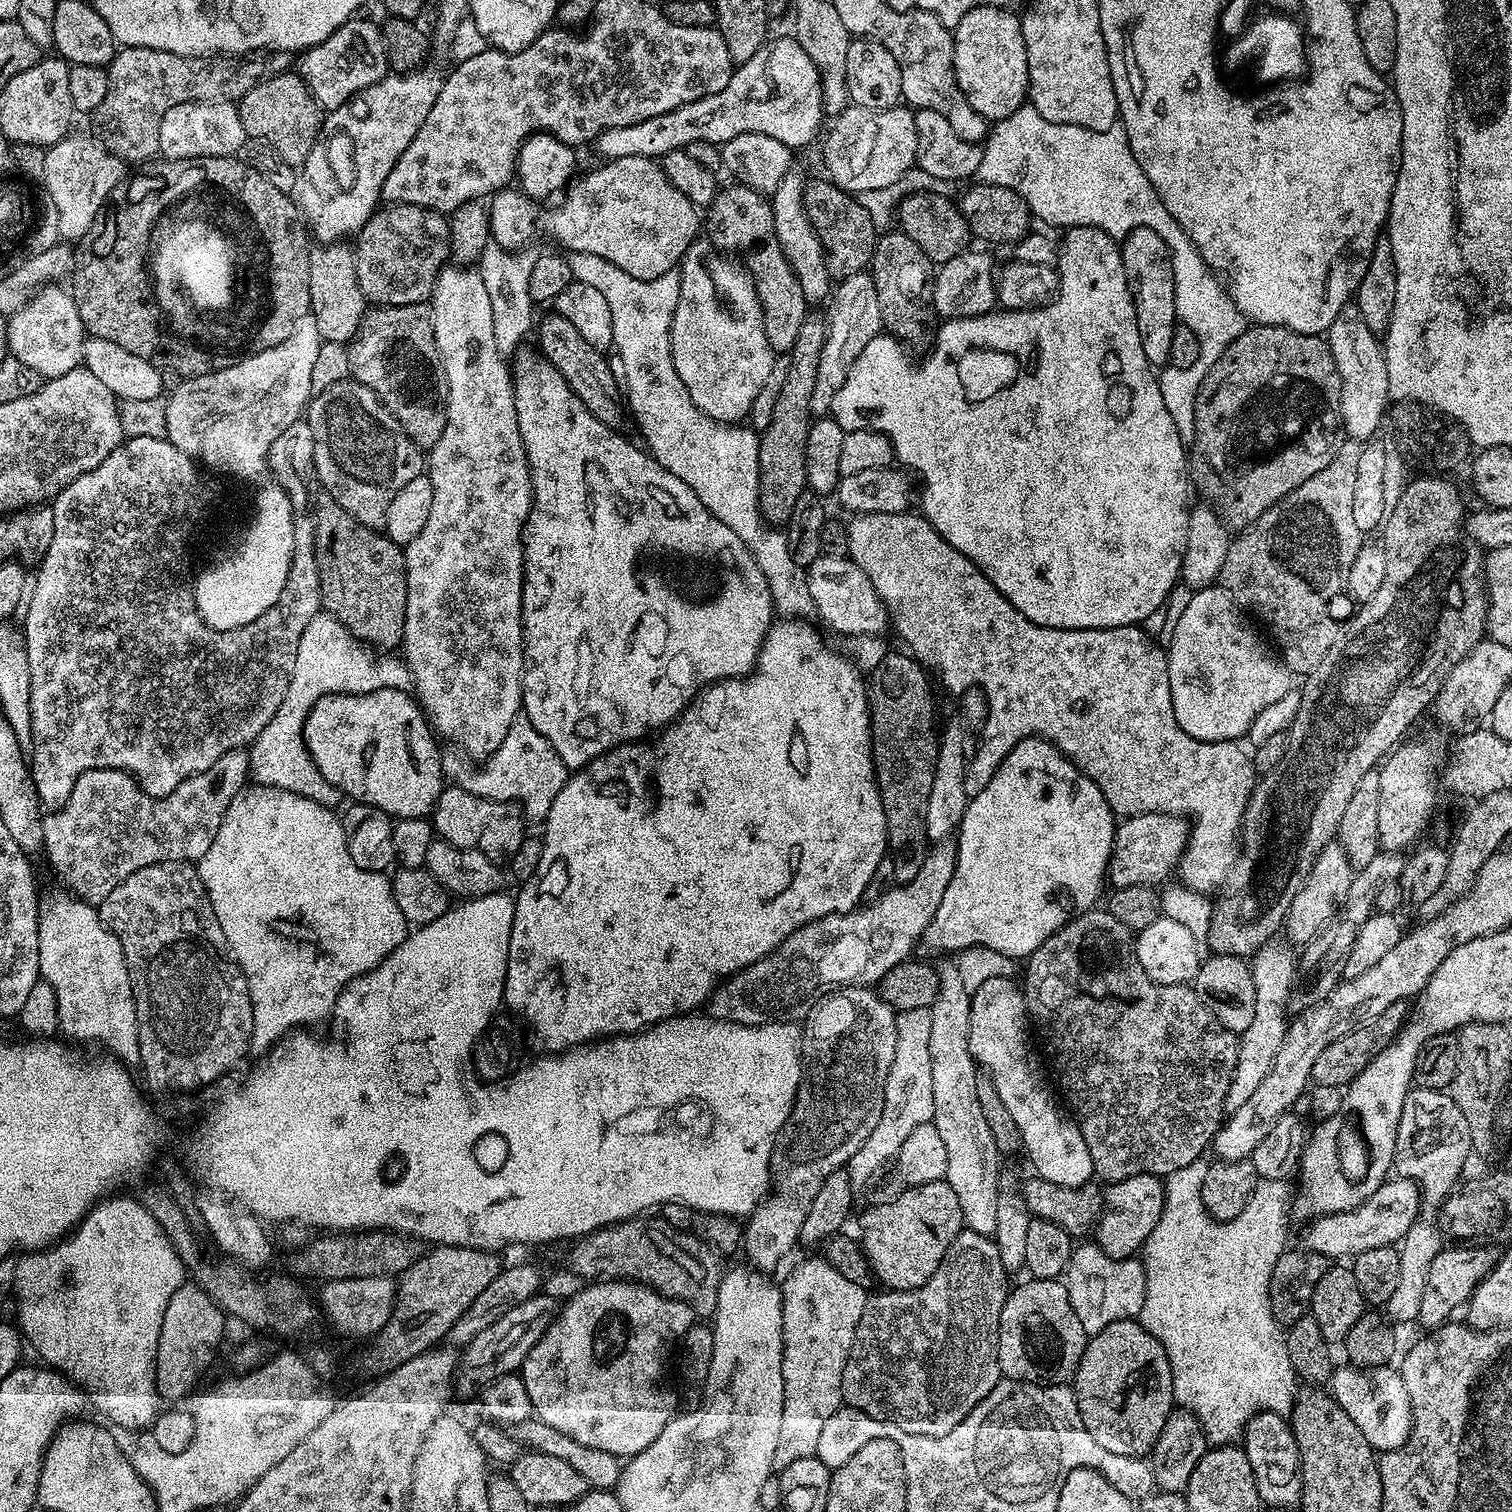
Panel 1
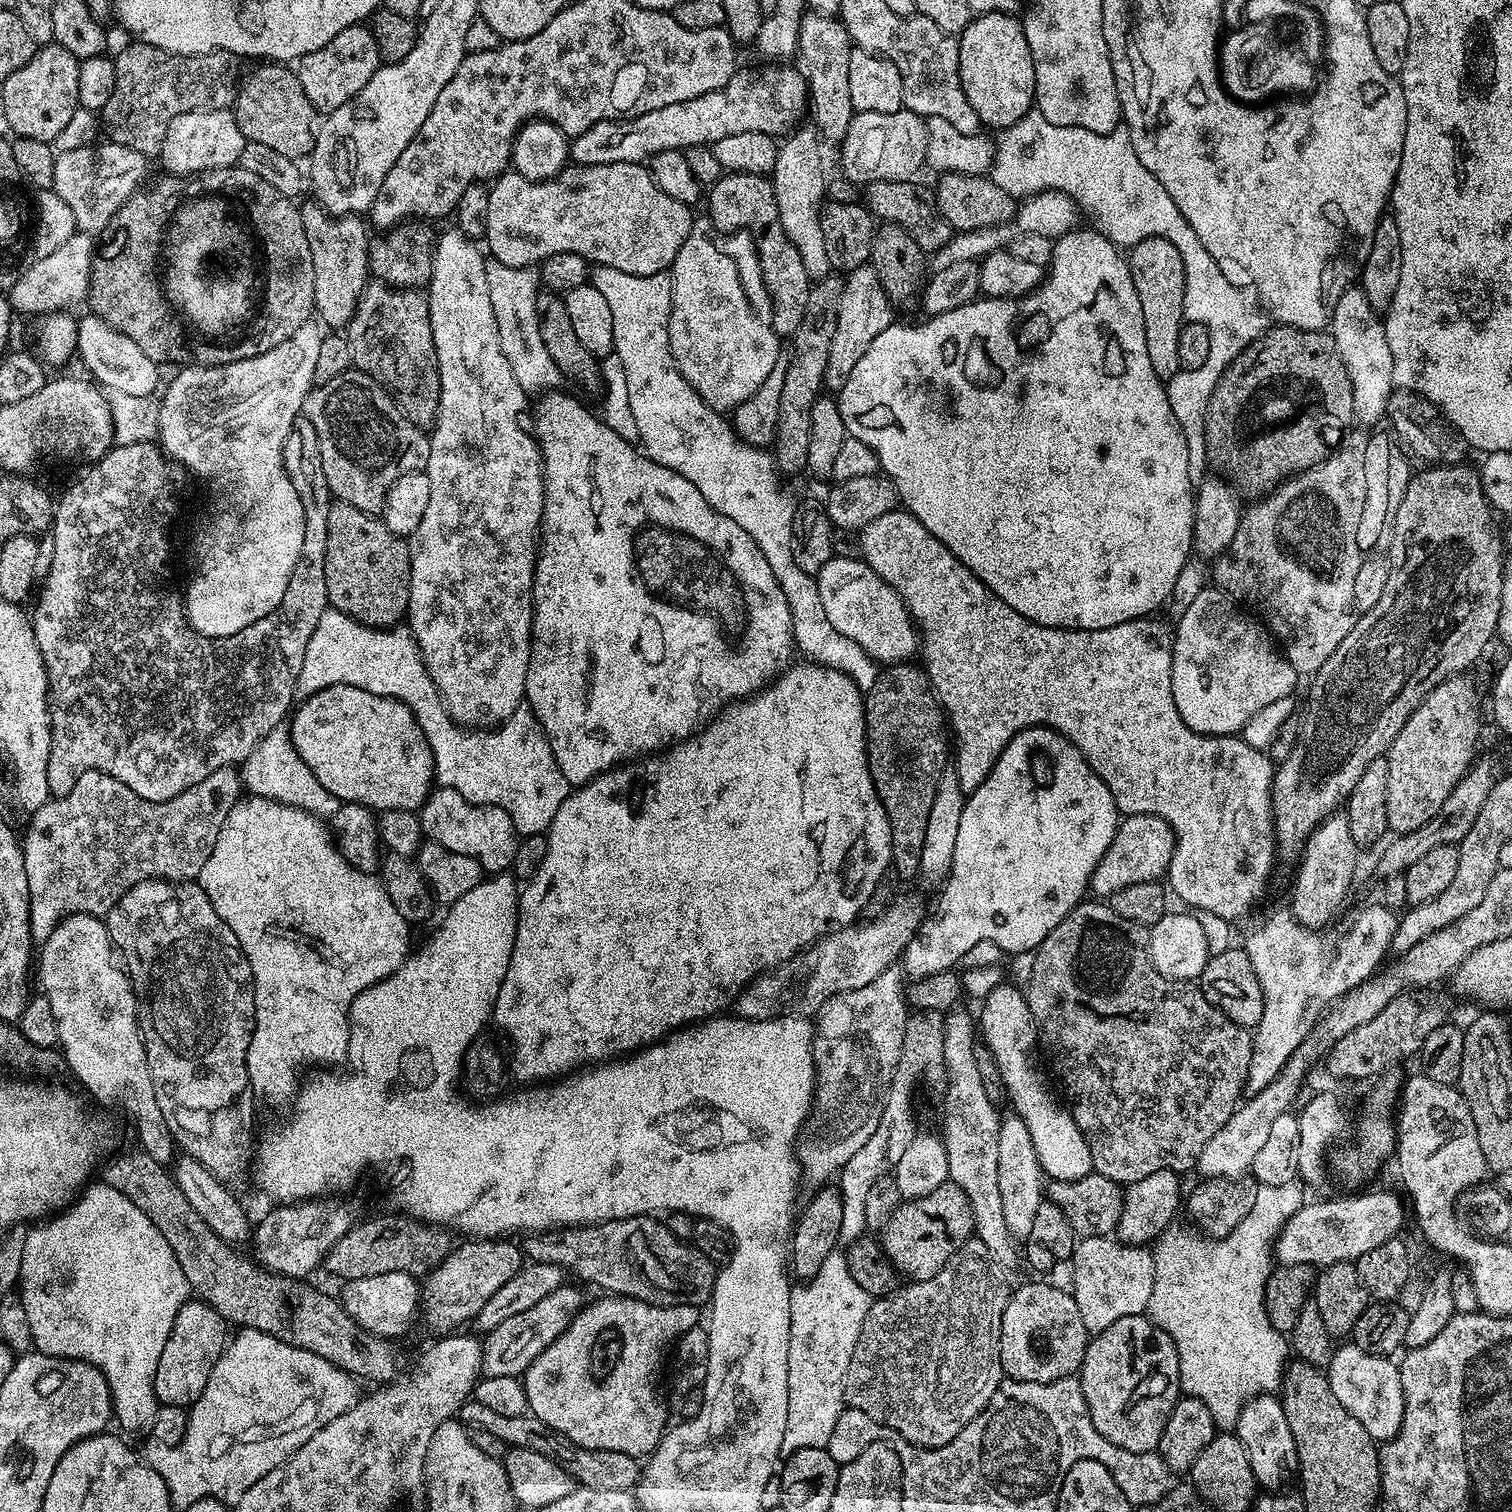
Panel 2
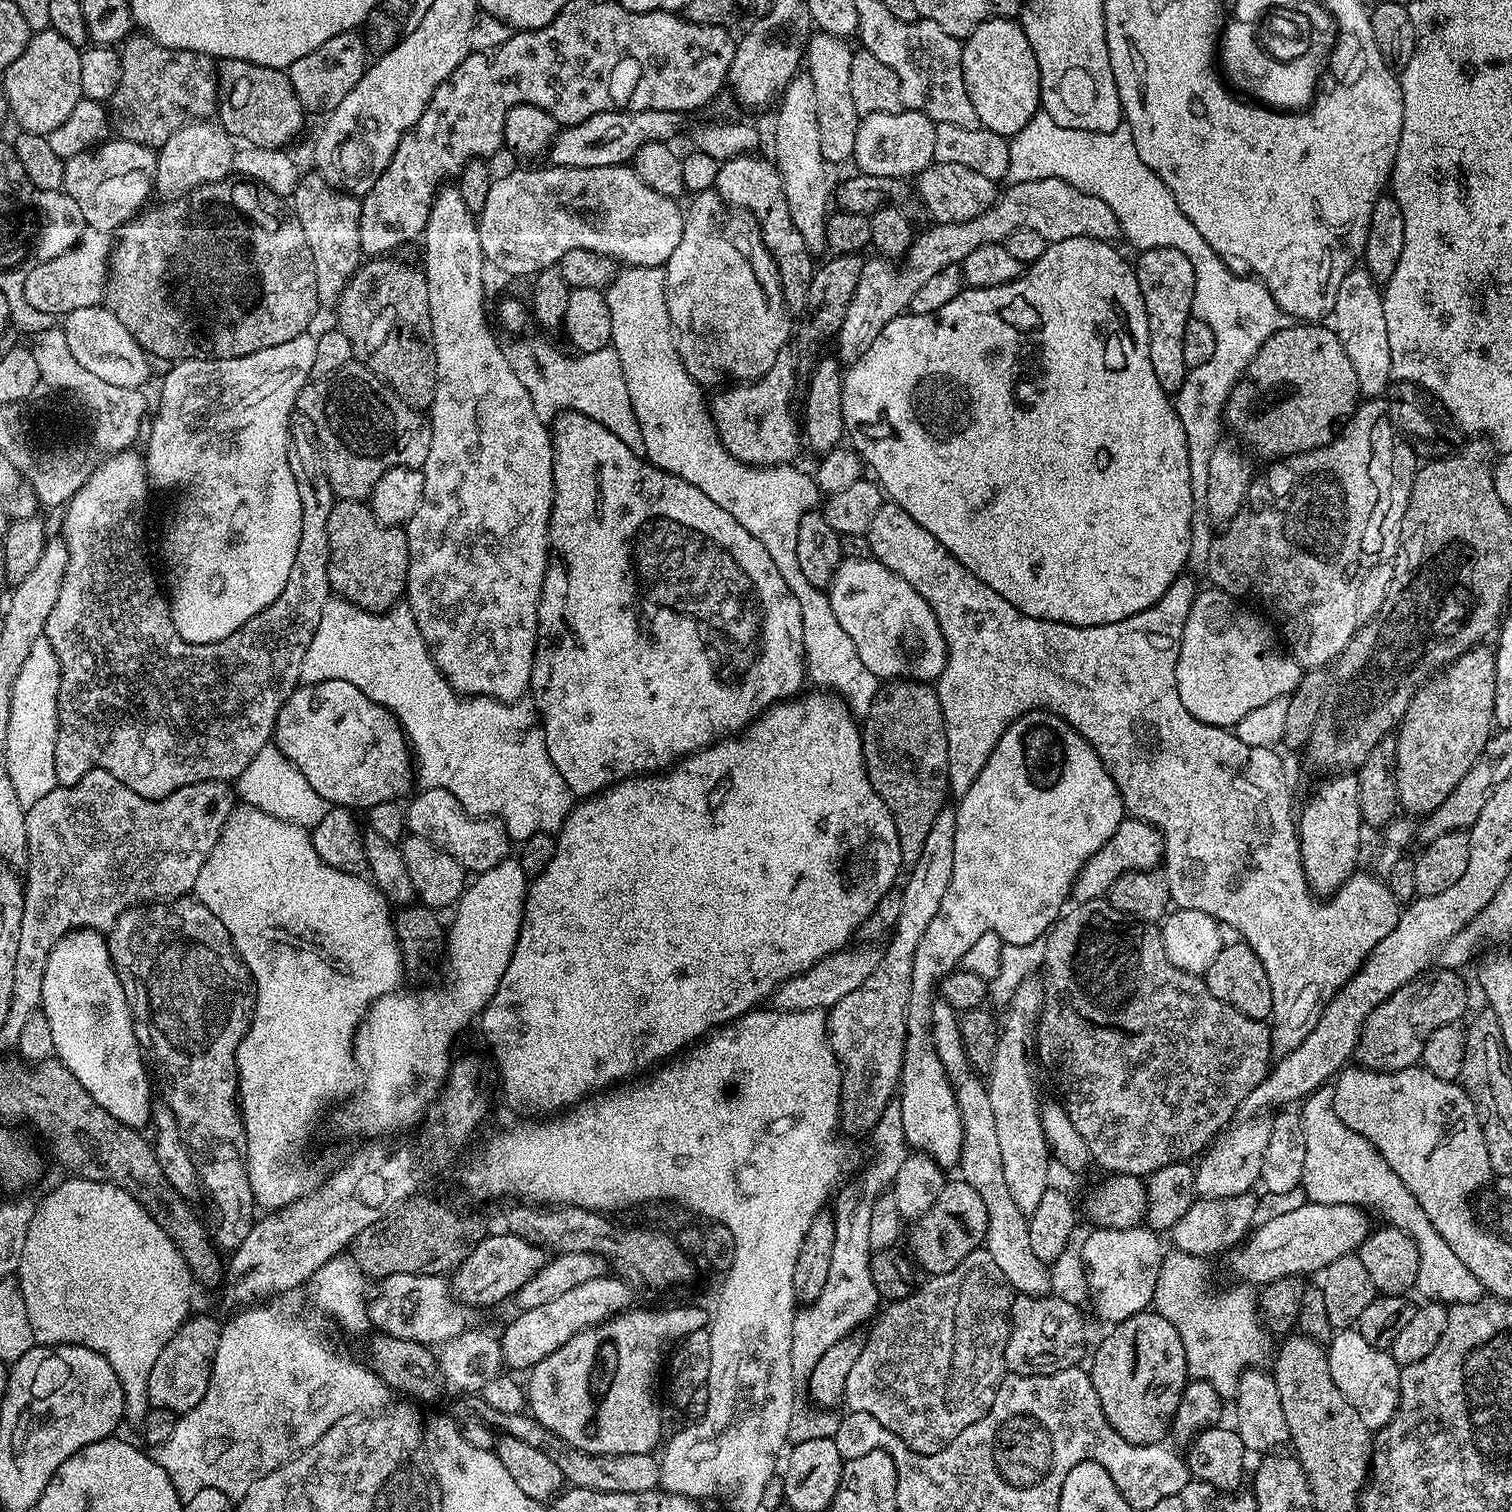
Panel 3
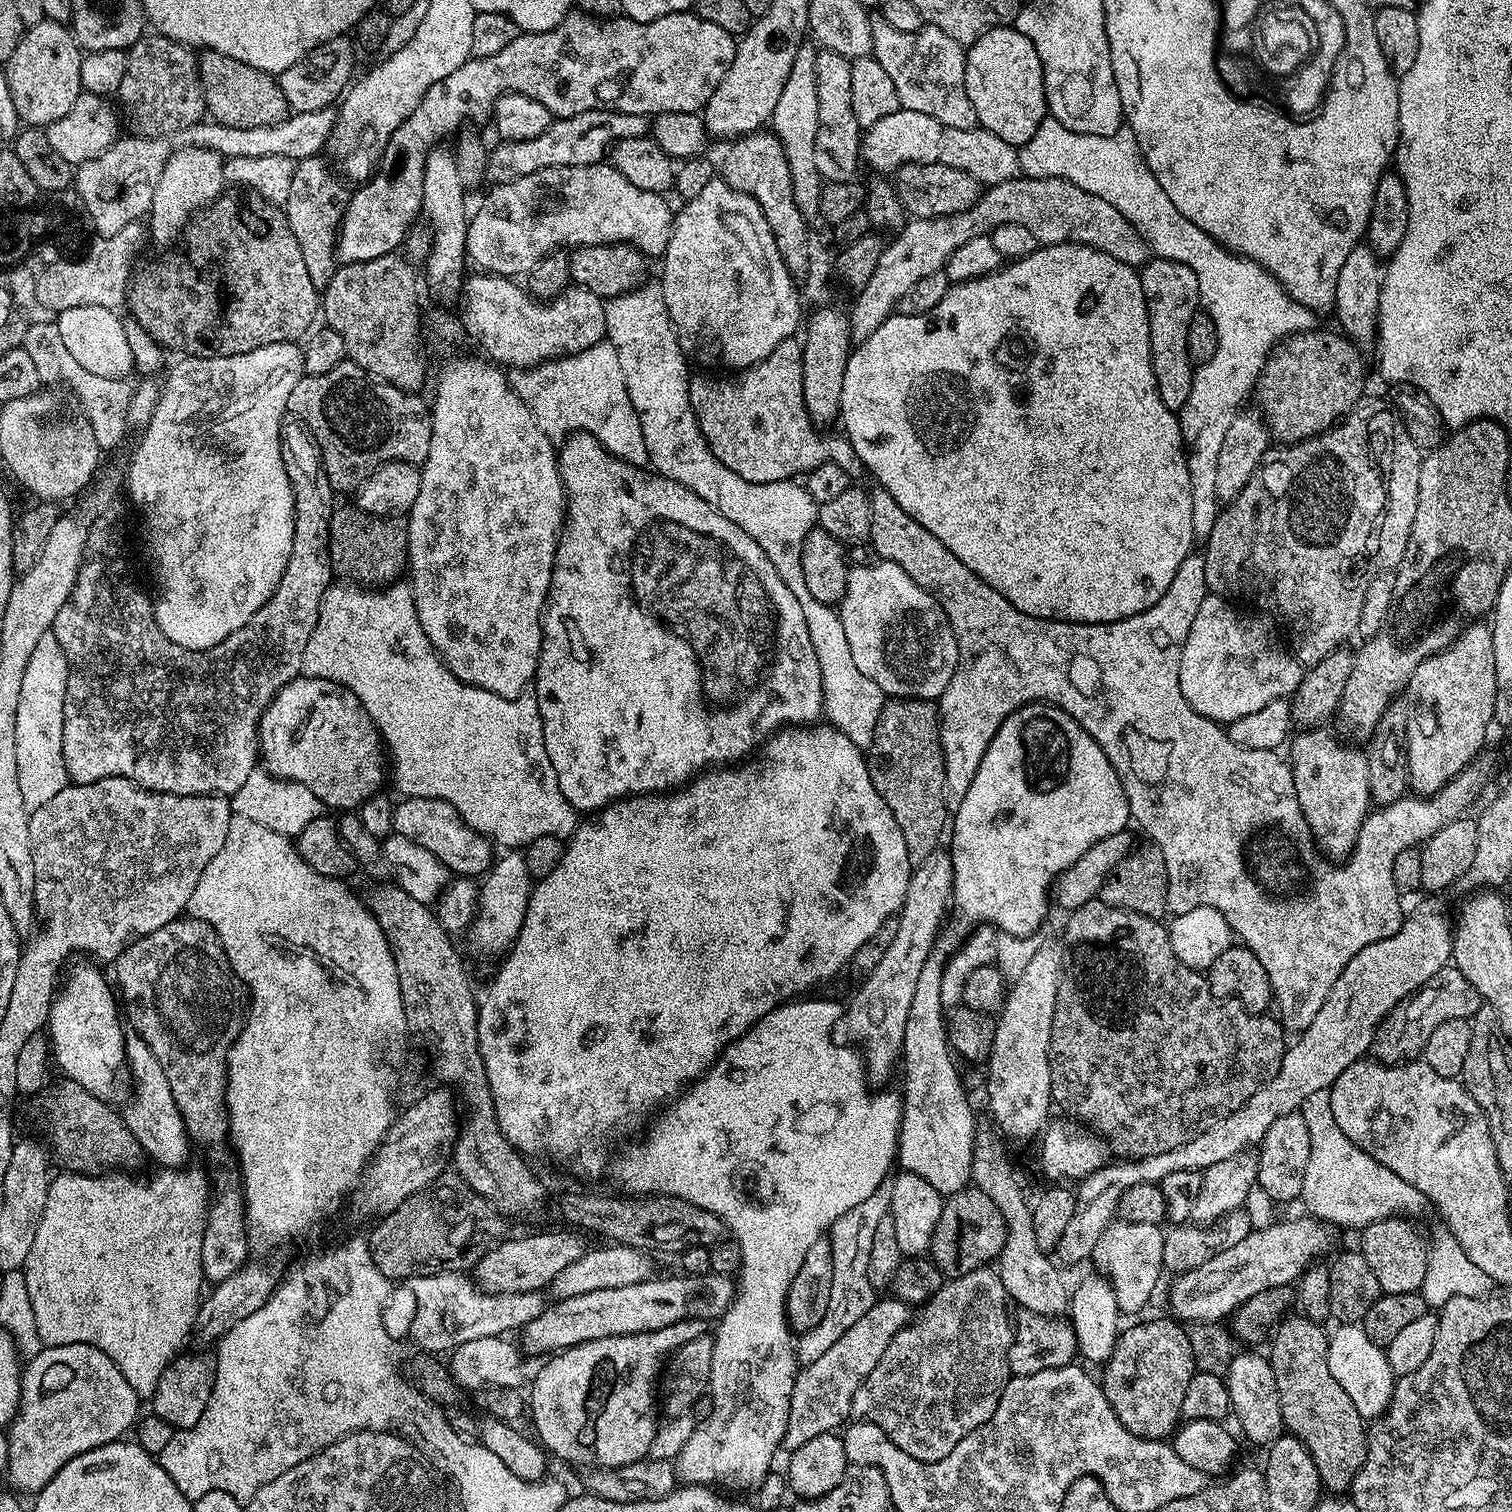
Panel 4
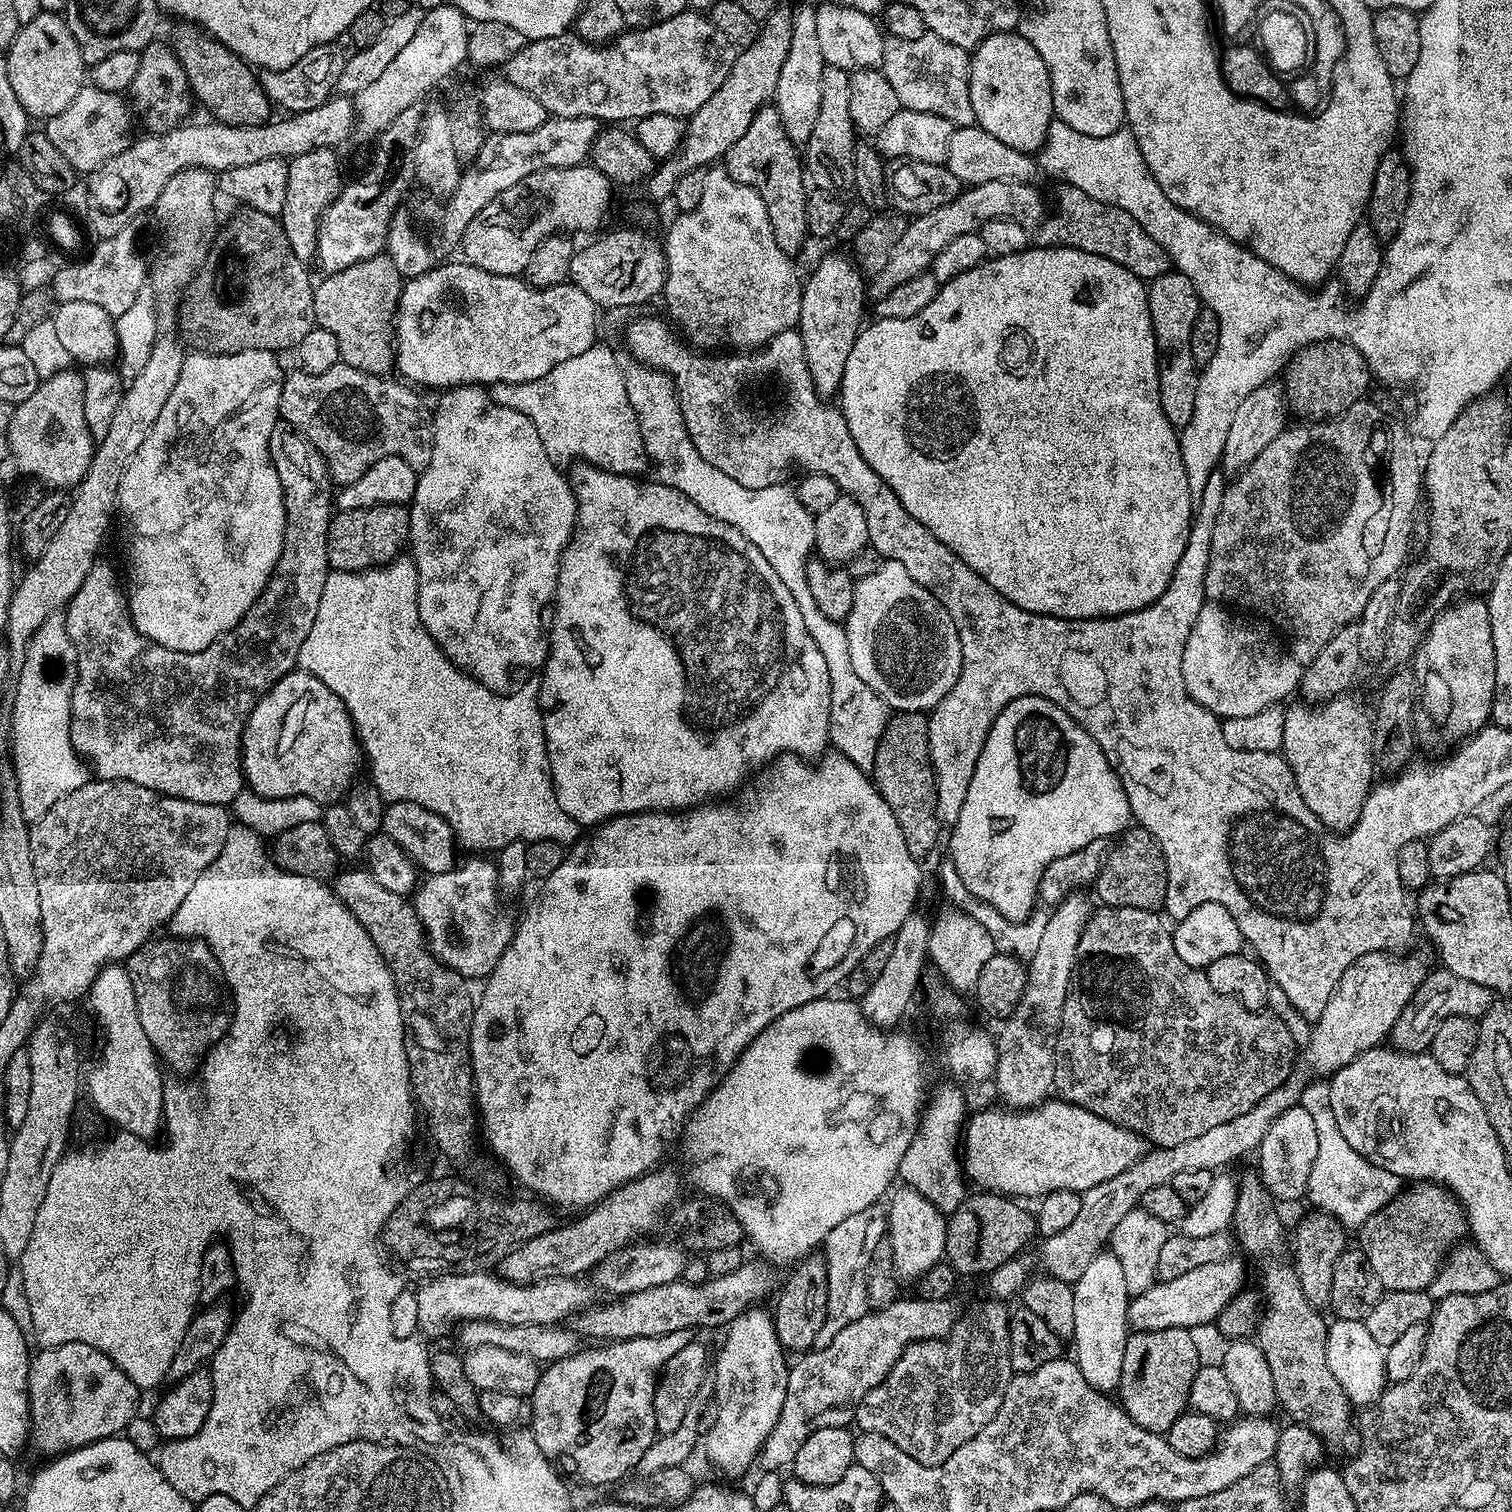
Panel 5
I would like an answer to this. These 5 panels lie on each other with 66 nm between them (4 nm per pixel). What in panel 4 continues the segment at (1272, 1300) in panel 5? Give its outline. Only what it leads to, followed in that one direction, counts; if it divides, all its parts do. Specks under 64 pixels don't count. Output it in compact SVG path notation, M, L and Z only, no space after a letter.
M1285 1316L1271 1333L1270 1359L1274 1382L1278 1382L1285 1429L1300 1439L1306 1450L1310 1450L1314 1466L1318 1466L1321 1485L1340 1494L1351 1489L1352 1480L1358 1474L1362 1462L1366 1462L1368 1428L1354 1402L1350 1402L1346 1390L1342 1390L1334 1374L1330 1374L1329 1333L1320 1328L1323 1327L1309 1316Z

